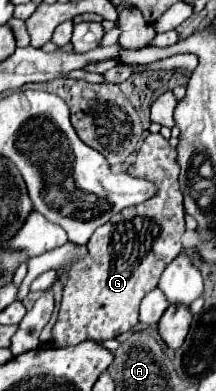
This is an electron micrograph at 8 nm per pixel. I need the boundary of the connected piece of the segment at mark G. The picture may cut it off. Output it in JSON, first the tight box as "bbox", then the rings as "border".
{"bbox":[50,135,184,347],"border":[[[148,135],[140,147],[134,165],[128,169],[130,175],[156,181],[158,195],[142,205],[126,207],[114,215],[106,225],[88,241],[88,255],[76,261],[68,269],[68,283],[64,287],[58,321],[54,325],[54,339],[50,347],[78,345],[82,341],[106,341],[114,339],[124,331],[130,331],[138,323],[138,307],[146,293],[150,293],[166,265],[182,253],[184,227],[184,205],[178,185],[180,167],[176,163],[176,149],[160,135]]]}

